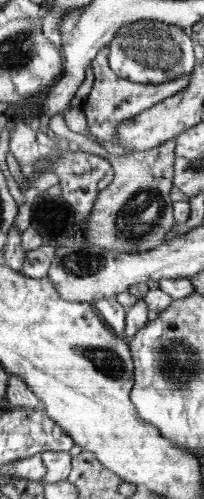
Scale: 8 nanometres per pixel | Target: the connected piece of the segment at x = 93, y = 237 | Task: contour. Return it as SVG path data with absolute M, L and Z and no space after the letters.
M64 114L50 119L47 130L52 130L73 151L83 151L107 159L114 169L114 178L99 192L93 211L82 229L87 242L106 250L115 250L124 255L156 249L163 243L167 231L178 223L173 217L173 201L169 199L173 179L173 149L175 139L167 140L151 150L117 155L109 153L102 145L86 135L72 132L66 126Z

